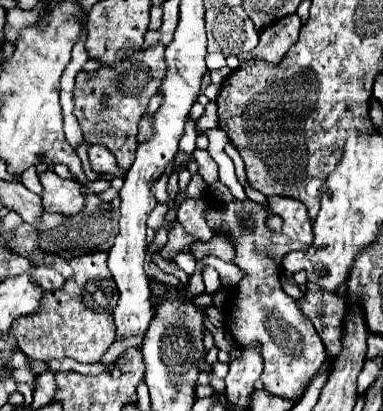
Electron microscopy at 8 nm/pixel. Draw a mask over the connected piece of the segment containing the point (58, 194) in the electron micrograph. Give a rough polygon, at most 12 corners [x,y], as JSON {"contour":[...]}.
{"contour":[[40,174],[44,212],[78,214],[84,192],[78,180]]}

